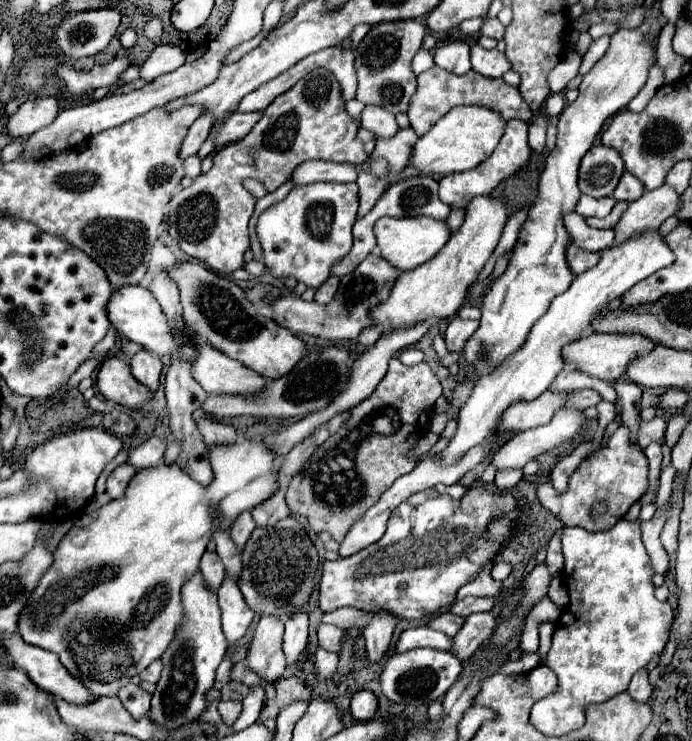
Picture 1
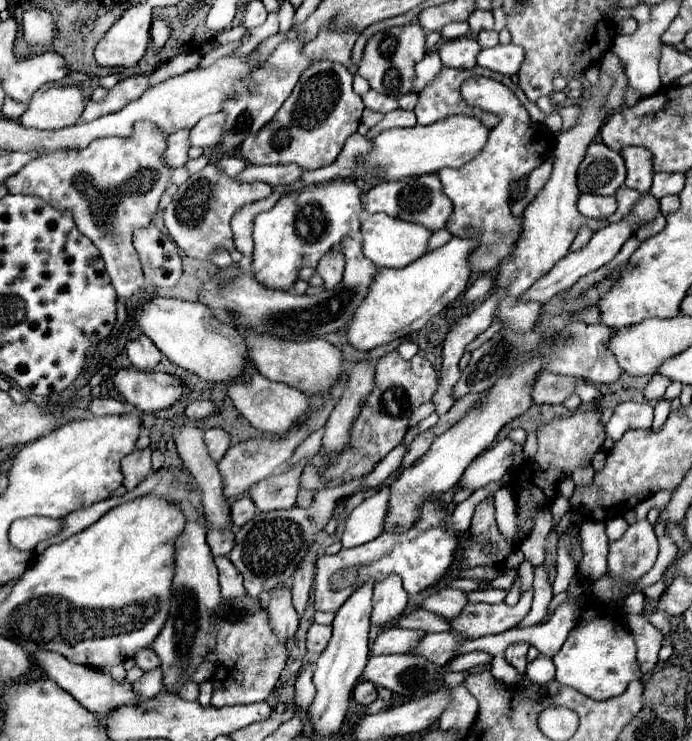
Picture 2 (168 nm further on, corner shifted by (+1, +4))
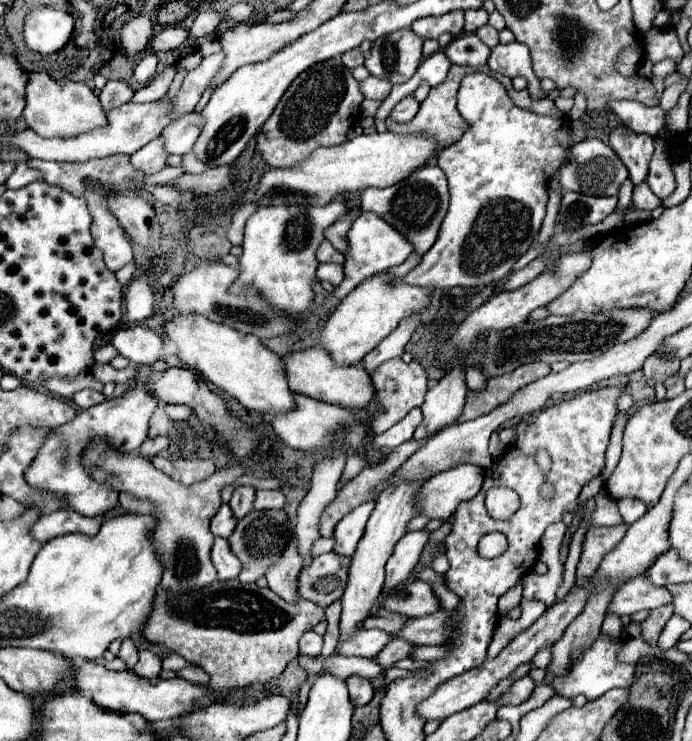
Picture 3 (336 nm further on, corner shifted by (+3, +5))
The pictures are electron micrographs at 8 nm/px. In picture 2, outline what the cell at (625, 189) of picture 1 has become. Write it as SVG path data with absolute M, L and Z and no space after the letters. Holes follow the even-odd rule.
M627 146L621 150L621 156L627 164L627 180L625 186L635 188L639 192L649 192L653 178L653 156L643 146Z

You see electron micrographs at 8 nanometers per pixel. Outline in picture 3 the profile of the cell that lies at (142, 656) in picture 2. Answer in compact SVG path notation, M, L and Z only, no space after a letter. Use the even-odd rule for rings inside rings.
M125 639L125 641L123 641L121 651L119 651L119 657L127 663L129 669L135 667L135 663L137 663L137 659L139 659L139 651L137 651L137 647L135 647L135 643L133 643L131 639Z

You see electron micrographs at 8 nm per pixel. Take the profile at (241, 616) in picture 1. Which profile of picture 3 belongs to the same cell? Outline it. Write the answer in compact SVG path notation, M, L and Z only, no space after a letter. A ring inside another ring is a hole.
M221 537L215 539L215 545L213 545L213 549L211 549L211 559L213 559L213 565L215 565L215 569L217 569L219 581L237 579L237 575L239 575L239 571L241 571L241 563L239 563L239 559L231 553L227 539L221 539Z

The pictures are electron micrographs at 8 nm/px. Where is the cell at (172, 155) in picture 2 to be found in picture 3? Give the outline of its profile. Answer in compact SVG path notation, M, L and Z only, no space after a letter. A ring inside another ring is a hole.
M155 139L153 143L147 143L137 153L133 153L131 155L131 163L137 169L141 169L143 173L151 175L151 173L157 173L163 167L167 167L167 157L169 157L169 153L165 151L161 139Z

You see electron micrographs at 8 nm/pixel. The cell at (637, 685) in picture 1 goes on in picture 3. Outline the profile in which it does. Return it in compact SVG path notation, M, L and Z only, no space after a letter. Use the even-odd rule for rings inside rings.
M673 605L651 611L651 615L645 621L641 621L641 639L645 639L645 643L651 643L651 647L657 647L657 639L671 615L673 615Z

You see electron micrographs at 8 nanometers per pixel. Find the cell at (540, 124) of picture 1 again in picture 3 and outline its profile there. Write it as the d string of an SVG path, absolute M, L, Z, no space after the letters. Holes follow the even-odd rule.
M499 43L497 47L491 49L491 55L489 55L489 61L487 65L501 73L501 75L507 75L507 77L525 77L529 87L531 87L531 97L533 99L543 99L547 93L541 89L539 85L539 79L535 77L533 69L531 69L531 63L529 63L529 49L523 45L523 43Z

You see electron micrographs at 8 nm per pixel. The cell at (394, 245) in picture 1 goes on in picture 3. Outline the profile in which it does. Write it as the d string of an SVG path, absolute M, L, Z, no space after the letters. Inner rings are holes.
M361 213L355 219L355 223L347 235L347 241L349 241L349 255L345 257L345 279L335 289L335 295L339 299L343 299L347 293L351 293L367 277L401 265L413 251L413 245L409 243L409 239L403 239L403 235L397 229L389 227L379 215L373 215L373 213Z

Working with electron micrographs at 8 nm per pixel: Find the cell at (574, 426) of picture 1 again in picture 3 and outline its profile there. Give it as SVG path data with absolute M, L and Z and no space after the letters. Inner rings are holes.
M461 463L433 475L421 489L421 515L445 521L461 501L469 501L479 493L483 479L485 469L473 463Z

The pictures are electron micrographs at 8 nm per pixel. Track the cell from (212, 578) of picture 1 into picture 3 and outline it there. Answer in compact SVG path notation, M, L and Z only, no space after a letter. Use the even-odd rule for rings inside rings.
M223 503L221 509L217 511L217 515L211 519L211 533L215 537L229 539L231 533L235 531L235 525L237 525L237 519L235 519L233 511L229 509L229 503Z

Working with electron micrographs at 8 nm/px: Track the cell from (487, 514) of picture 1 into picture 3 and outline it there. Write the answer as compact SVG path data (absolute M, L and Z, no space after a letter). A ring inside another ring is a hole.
M325 553L311 561L309 567L303 567L299 575L299 595L317 603L319 607L329 607L341 599L347 577L349 577L351 557L337 553Z

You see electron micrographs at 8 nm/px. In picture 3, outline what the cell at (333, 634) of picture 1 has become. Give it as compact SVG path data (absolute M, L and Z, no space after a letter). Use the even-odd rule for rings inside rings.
M307 631L301 641L299 641L299 647L301 647L301 655L319 655L321 653L321 647L323 647L323 637L315 631Z

